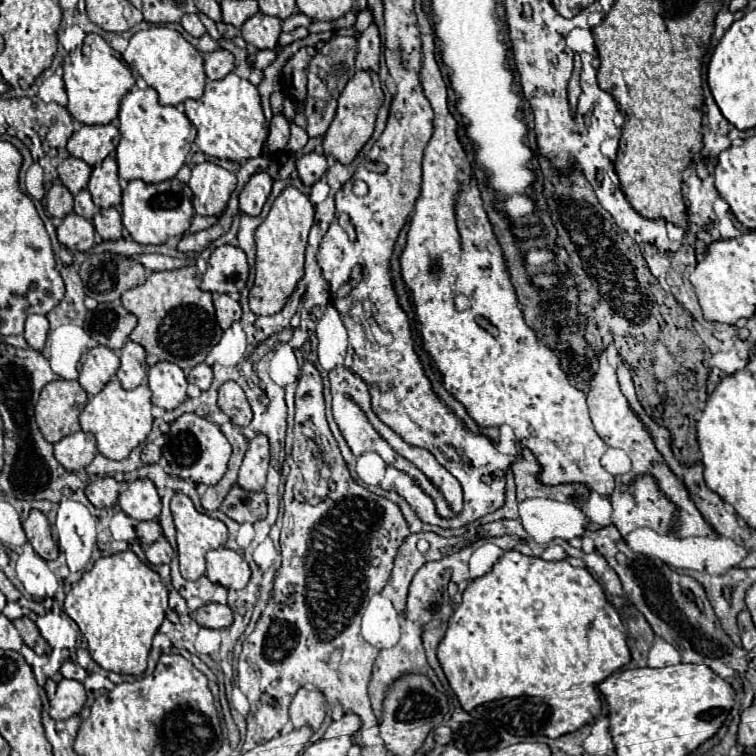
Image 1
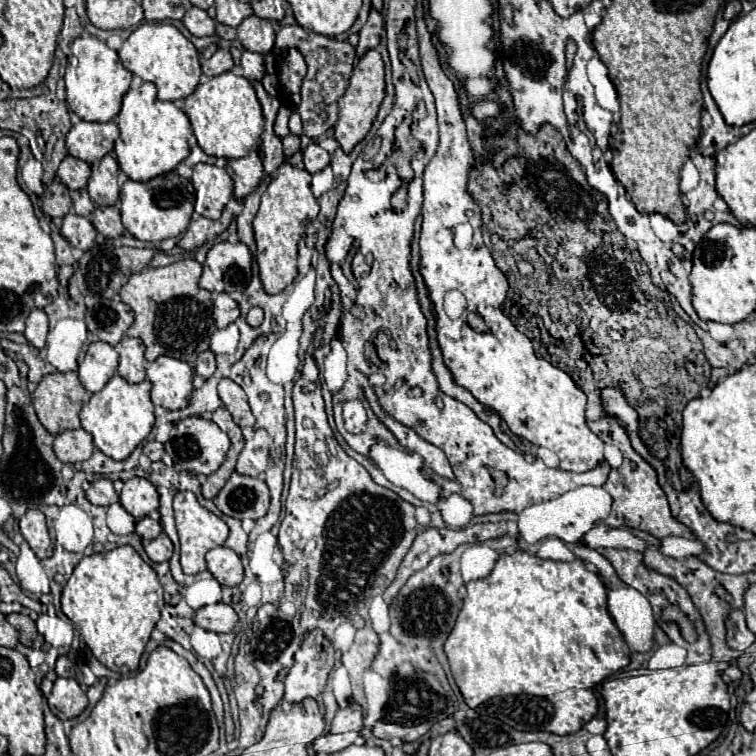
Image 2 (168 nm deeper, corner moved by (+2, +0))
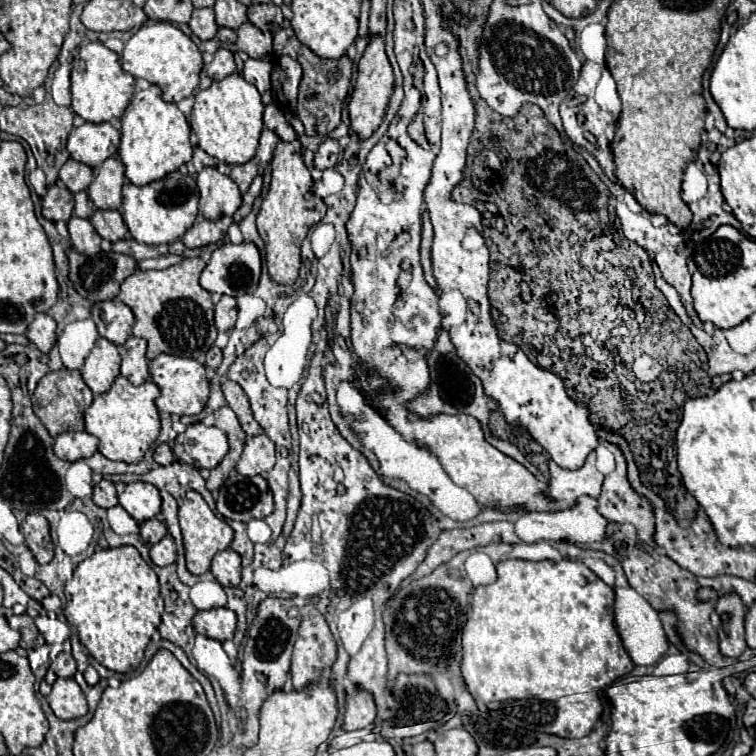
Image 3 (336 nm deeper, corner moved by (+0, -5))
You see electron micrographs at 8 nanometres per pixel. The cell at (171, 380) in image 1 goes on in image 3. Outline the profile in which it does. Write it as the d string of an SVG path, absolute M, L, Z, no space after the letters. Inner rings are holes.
M162 353L154 361L150 361L150 375L162 393L156 399L158 411L182 417L182 415L198 415L204 409L210 385L206 381L206 367L202 363L198 363L196 359L174 357L174 355Z

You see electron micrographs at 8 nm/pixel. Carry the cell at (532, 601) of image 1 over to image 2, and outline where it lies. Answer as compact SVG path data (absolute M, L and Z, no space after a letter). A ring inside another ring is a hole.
M516 550L514 554L500 554L500 558L496 560L494 570L490 572L490 576L482 578L482 580L474 580L466 584L468 594L464 598L464 606L456 618L456 624L444 644L444 652L448 656L450 668L452 668L452 676L466 700L466 704L470 708L478 708L482 706L486 700L490 698L504 698L508 696L508 718L514 720L514 728L516 730L546 730L552 734L574 734L578 732L588 720L594 718L594 714L598 712L598 700L594 696L594 686L602 680L606 680L608 676L616 674L618 670L626 668L630 662L630 650L618 630L618 626L614 624L612 616L606 610L606 586L600 580L600 576L596 572L590 572L586 568L586 564L578 558L574 558L572 562L556 562L556 560L542 560L536 558L524 550Z

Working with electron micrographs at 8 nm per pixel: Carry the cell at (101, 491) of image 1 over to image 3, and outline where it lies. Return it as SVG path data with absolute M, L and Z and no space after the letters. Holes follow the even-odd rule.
M102 479L98 485L94 485L92 501L94 501L98 507L104 507L104 509L118 505L118 495L116 495L114 483L108 481L108 479Z

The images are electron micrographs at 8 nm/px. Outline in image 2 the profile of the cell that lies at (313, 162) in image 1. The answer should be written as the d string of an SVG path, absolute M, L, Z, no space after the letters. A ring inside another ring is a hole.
M312 142L302 154L304 154L304 168L310 174L320 172L320 170L324 170L330 164L330 154L322 146L318 146L316 142Z

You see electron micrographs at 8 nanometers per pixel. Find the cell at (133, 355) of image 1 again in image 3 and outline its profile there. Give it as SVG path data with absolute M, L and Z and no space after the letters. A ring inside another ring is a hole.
M130 337L124 345L118 347L122 357L122 375L132 385L142 385L150 373L148 373L148 359L146 359L146 341L138 337Z

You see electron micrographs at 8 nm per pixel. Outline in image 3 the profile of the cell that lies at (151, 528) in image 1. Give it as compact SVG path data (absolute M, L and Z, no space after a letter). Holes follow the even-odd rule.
M148 519L140 525L140 535L144 537L146 543L154 545L166 535L166 525L160 519Z

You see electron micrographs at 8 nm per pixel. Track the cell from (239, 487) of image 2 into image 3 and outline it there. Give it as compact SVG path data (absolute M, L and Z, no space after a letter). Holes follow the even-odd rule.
M232 471L218 489L216 509L226 519L248 523L252 519L268 517L274 509L274 499L264 477L242 477Z

